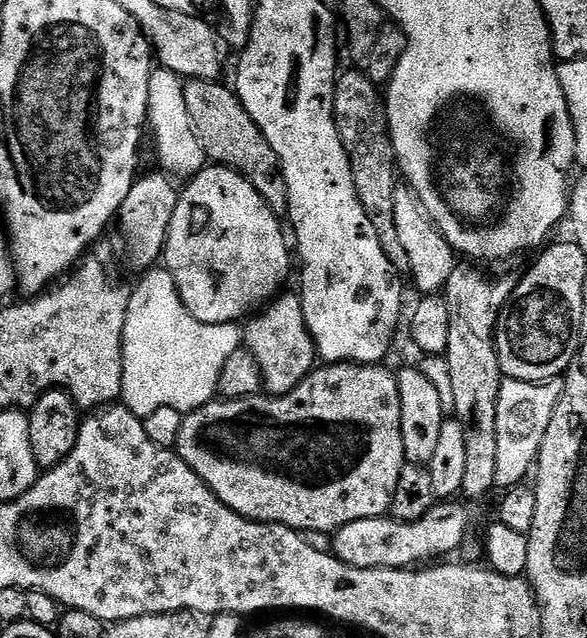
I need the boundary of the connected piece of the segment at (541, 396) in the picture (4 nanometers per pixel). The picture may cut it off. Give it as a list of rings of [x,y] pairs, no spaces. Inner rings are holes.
[[[561,378],[548,379],[545,383],[529,383],[506,379],[502,385],[502,392],[498,398],[498,440],[496,441],[496,484],[499,488],[509,489],[517,487],[523,482],[526,474],[531,474],[532,468],[538,461],[538,450],[544,441],[544,433],[548,433],[548,421],[552,421],[552,413],[562,396],[563,380]]]

